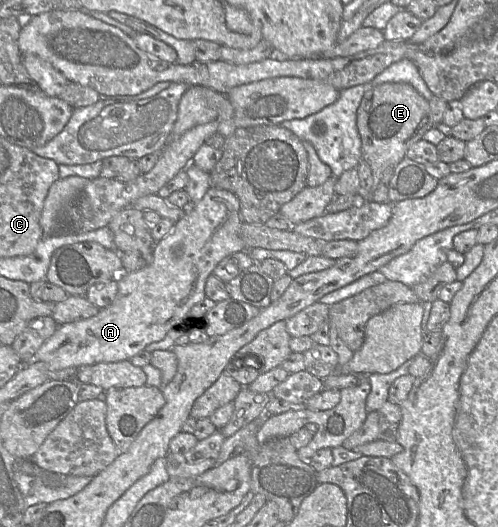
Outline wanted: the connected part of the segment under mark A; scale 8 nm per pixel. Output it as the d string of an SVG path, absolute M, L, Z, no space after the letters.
M210 187L199 202L186 209L172 231L154 244L152 260L145 268L119 274L117 297L110 306L89 319L58 326L55 333L35 353L33 360L44 362L50 371L130 360L147 345L164 339L169 330L179 328L182 319L189 317L189 311L195 304L206 298L206 280L218 263L228 255L246 250L241 238L242 223L237 196L230 191Z

